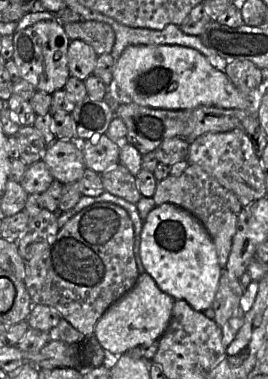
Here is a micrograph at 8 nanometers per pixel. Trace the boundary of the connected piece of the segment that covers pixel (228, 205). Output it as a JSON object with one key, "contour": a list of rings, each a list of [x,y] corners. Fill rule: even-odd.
{"contour":[[[189,164],[181,175],[169,175],[159,181],[152,198],[156,206],[170,203],[196,217],[210,234],[216,247],[219,264],[221,268],[225,269],[231,252],[233,236],[236,232],[238,216],[243,207],[233,192],[223,187],[200,166]]]}

